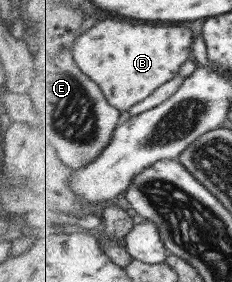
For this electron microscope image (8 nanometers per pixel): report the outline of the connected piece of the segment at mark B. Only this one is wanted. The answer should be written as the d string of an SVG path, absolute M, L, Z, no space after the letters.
M111 17L81 34L72 52L83 73L102 87L110 103L129 113L134 105L149 98L164 83L179 75L181 66L192 55L194 38L189 27Z

